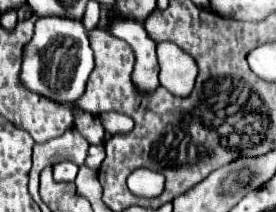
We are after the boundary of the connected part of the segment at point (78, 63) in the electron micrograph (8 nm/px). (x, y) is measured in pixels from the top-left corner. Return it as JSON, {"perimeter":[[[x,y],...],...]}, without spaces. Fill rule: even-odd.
{"perimeter":[[[44,17],[34,25],[32,39],[24,45],[20,85],[36,95],[42,95],[58,105],[70,105],[74,111],[74,127],[84,135],[90,145],[104,143],[104,127],[100,119],[78,107],[78,99],[84,93],[86,81],[94,69],[92,47],[88,41],[88,31],[80,21],[68,21],[60,17]]]}

